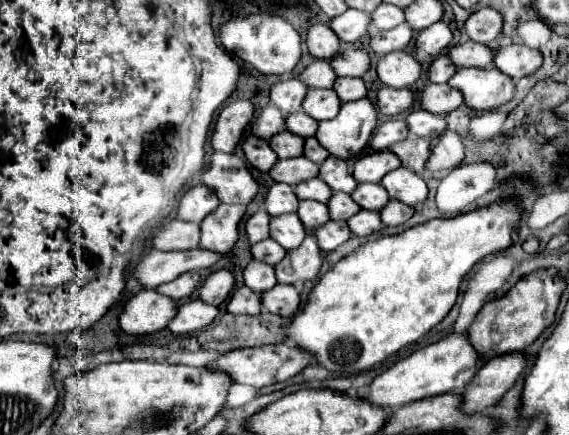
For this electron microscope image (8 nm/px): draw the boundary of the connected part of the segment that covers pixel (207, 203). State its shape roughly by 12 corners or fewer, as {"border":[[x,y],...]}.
{"border":[[203,184],[179,200],[177,220],[199,224],[219,200]]}

